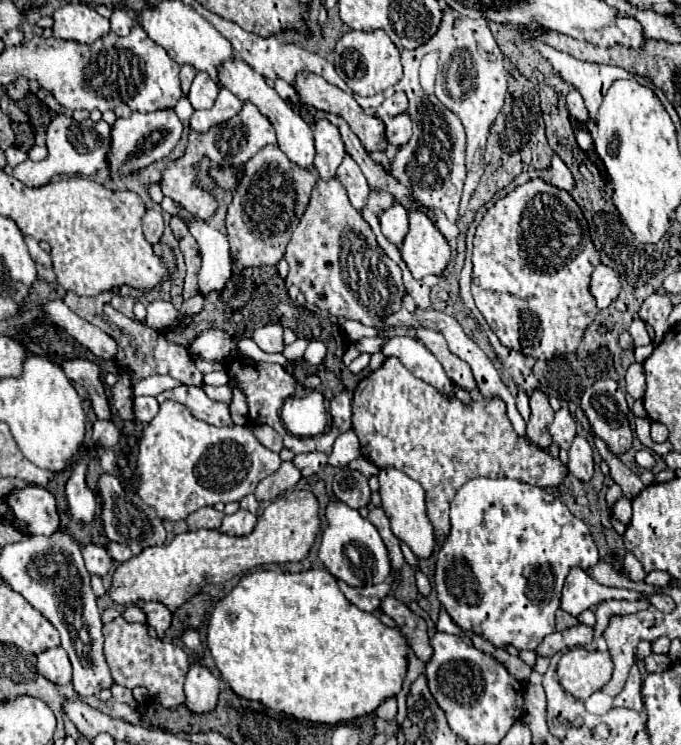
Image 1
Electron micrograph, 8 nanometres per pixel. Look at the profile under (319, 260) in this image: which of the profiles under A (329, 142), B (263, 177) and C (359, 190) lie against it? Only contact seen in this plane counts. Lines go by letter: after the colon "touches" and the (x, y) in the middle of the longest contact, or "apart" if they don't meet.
A: touches (326, 179)
B: touches (300, 218)
C: touches (347, 193)

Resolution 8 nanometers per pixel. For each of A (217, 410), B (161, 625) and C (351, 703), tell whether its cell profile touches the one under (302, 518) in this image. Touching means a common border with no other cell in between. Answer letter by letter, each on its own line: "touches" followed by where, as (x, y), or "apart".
A: apart
B: touches (161, 604)
C: touches (254, 568)

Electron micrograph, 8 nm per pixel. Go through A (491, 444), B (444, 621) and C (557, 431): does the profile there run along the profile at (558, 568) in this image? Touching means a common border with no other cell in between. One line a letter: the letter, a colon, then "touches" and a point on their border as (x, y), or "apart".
A: touches (509, 478)
B: touches (457, 624)
C: apart

